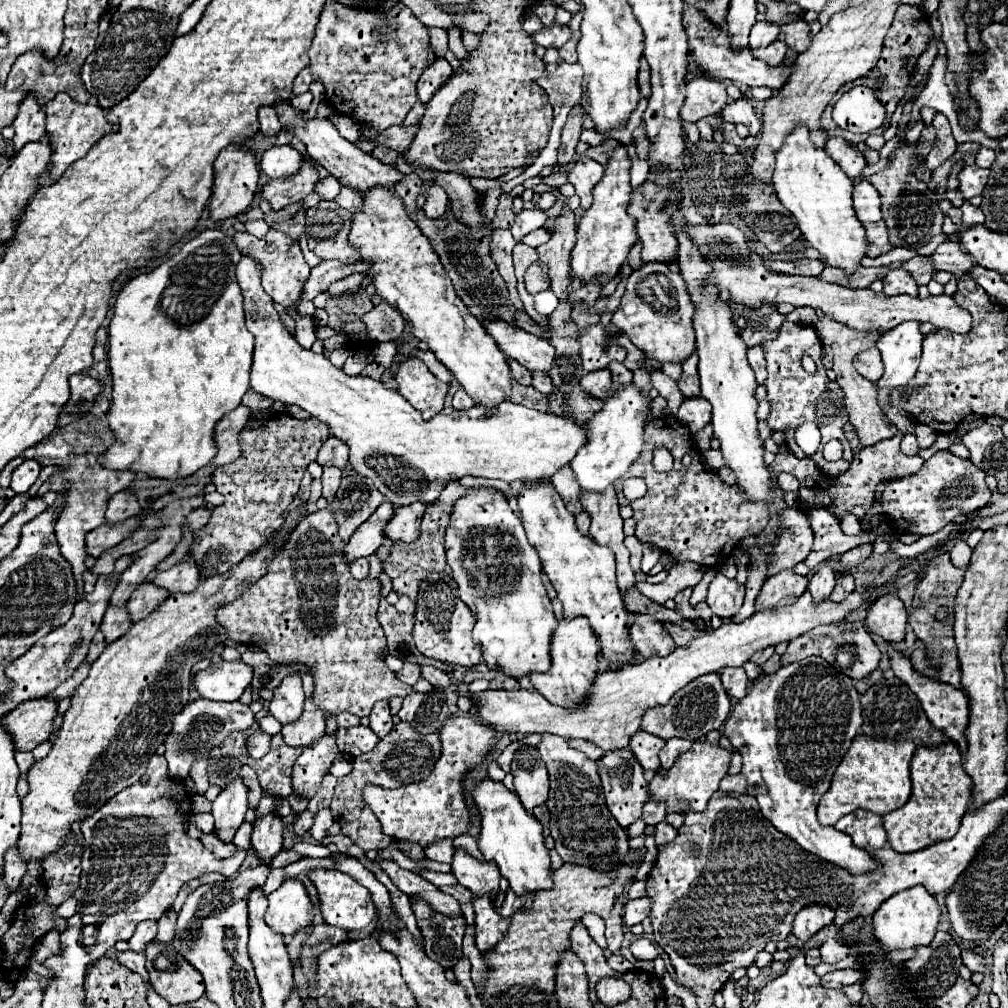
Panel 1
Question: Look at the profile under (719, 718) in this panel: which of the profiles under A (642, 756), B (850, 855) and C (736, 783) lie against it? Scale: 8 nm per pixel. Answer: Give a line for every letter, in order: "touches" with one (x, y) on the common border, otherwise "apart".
A: touches (654, 734)
B: touches (727, 718)
C: apart

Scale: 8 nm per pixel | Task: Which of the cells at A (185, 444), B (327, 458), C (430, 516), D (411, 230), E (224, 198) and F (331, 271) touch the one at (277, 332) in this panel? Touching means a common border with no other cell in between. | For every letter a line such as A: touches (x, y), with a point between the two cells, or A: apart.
A: touches (244, 321)
B: touches (343, 443)
C: touches (441, 491)
D: touches (491, 406)
E: apart
F: apart

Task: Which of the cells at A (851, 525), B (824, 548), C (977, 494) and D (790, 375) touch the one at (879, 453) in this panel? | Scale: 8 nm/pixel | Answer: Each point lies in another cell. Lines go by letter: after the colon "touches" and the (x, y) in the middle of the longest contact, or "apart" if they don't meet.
A: touches (853, 515)
B: touches (825, 509)
C: touches (906, 475)
D: touches (831, 475)

